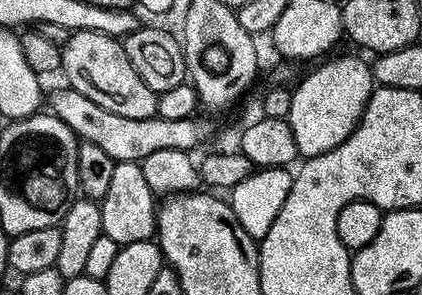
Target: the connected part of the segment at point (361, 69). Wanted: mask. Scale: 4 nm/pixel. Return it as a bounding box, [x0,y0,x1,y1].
[290,56,376,158]

